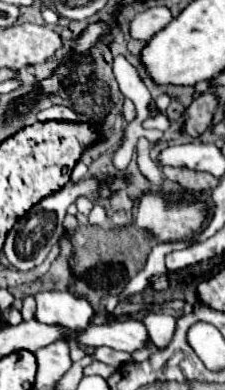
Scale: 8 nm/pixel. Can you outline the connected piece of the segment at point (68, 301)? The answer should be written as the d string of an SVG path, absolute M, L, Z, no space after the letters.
M41 292L35 296L35 318L45 324L63 324L67 328L85 328L93 316L93 308L87 300L73 296L71 292Z

